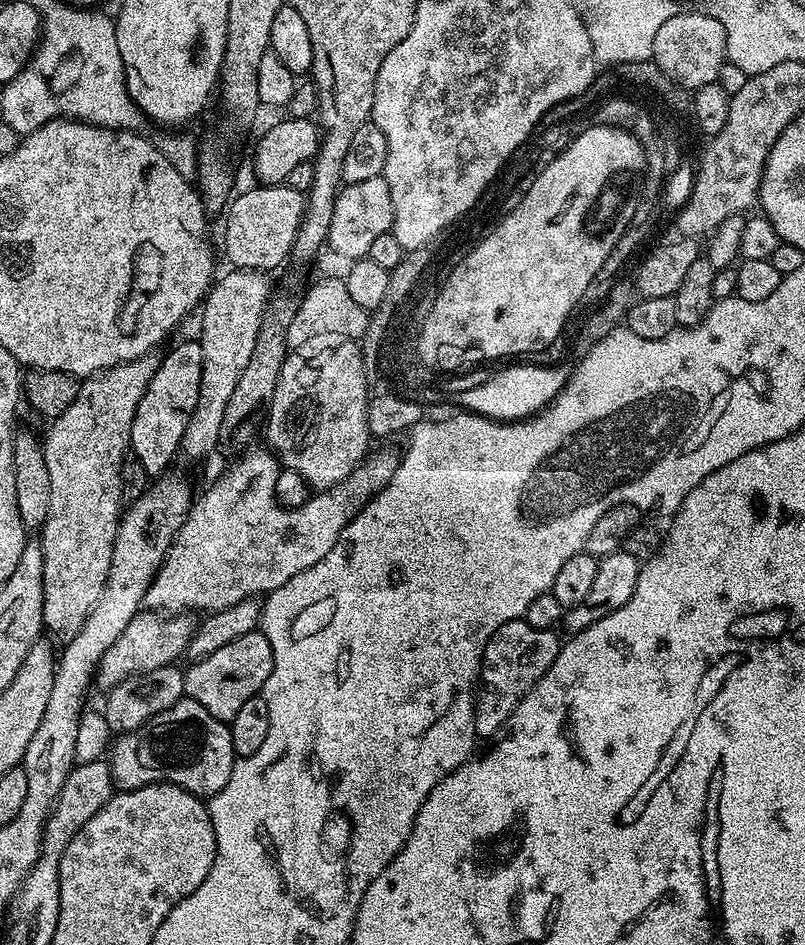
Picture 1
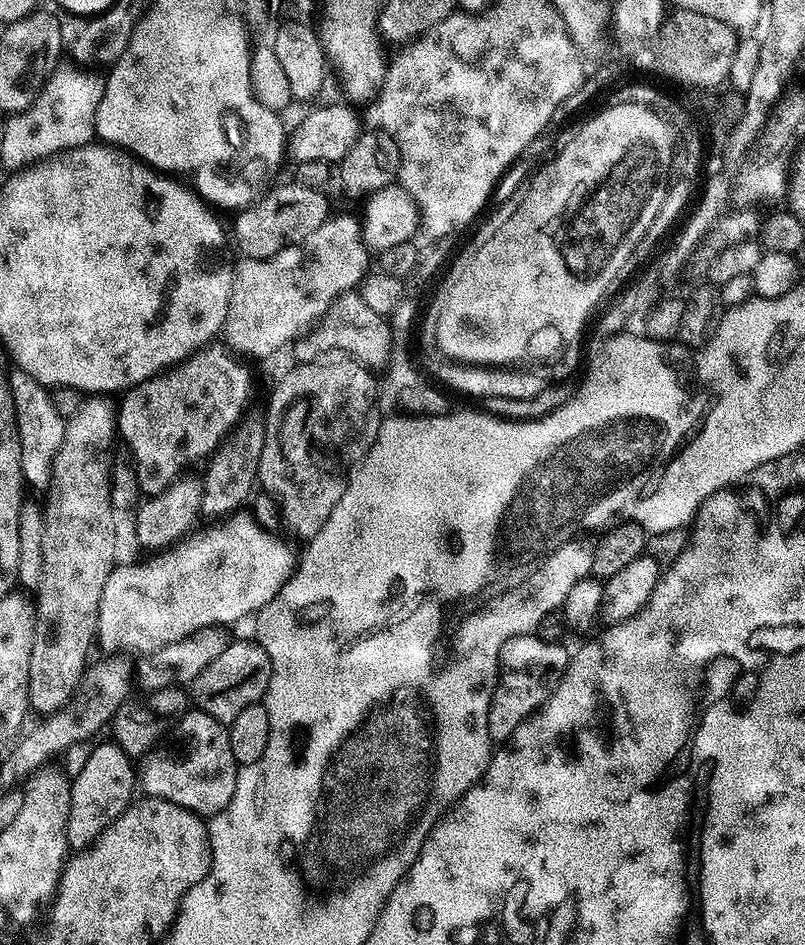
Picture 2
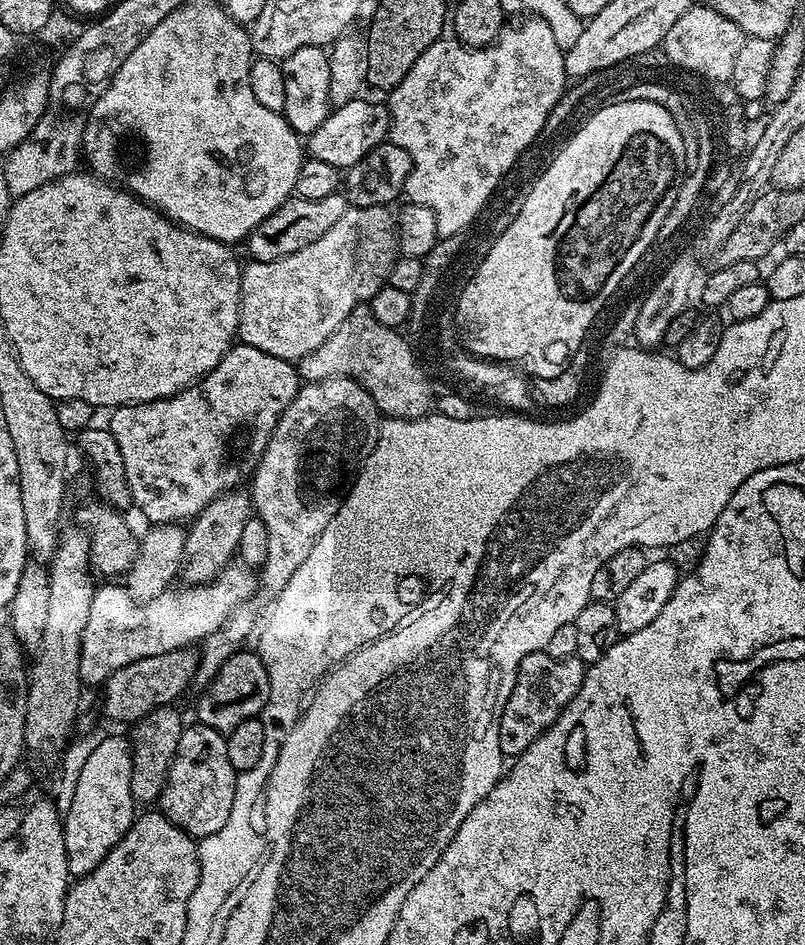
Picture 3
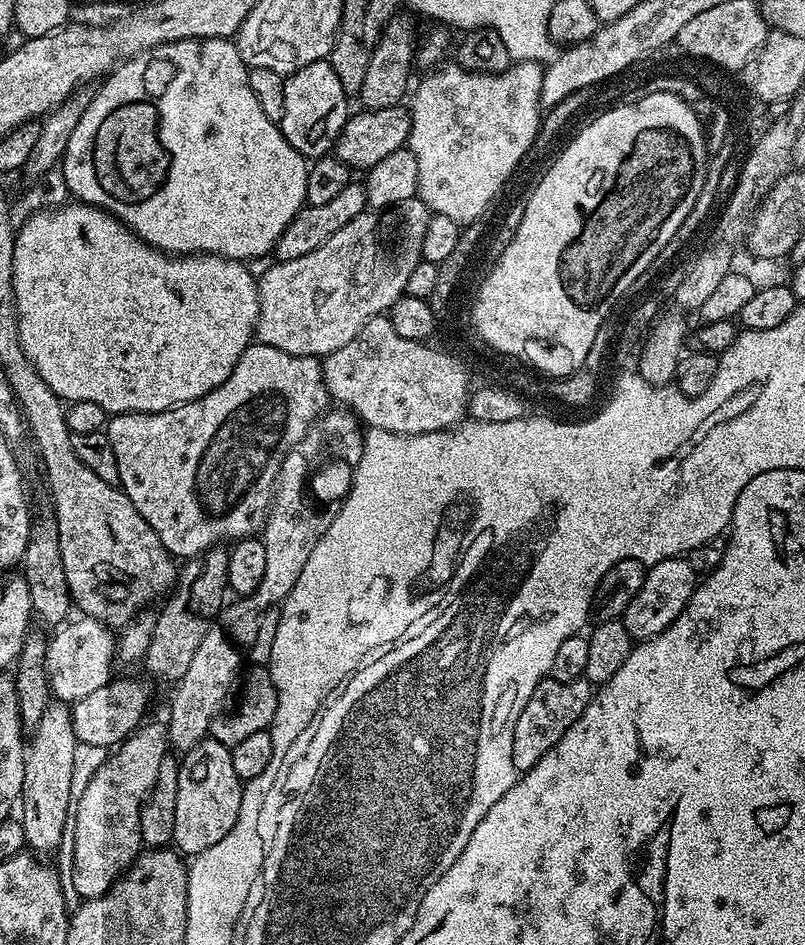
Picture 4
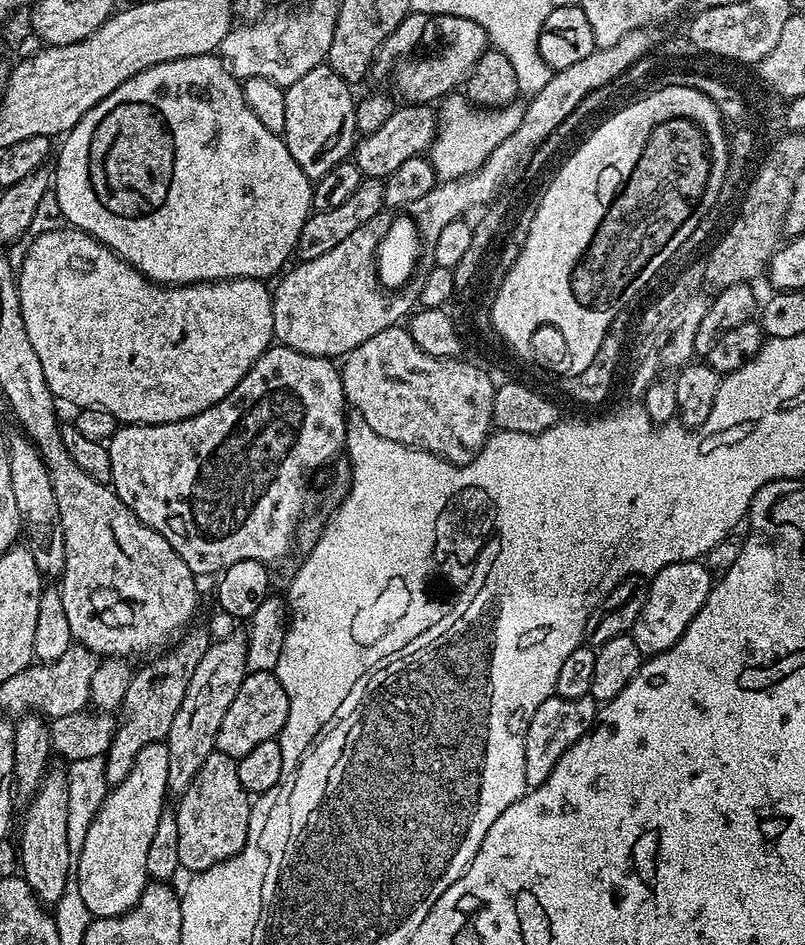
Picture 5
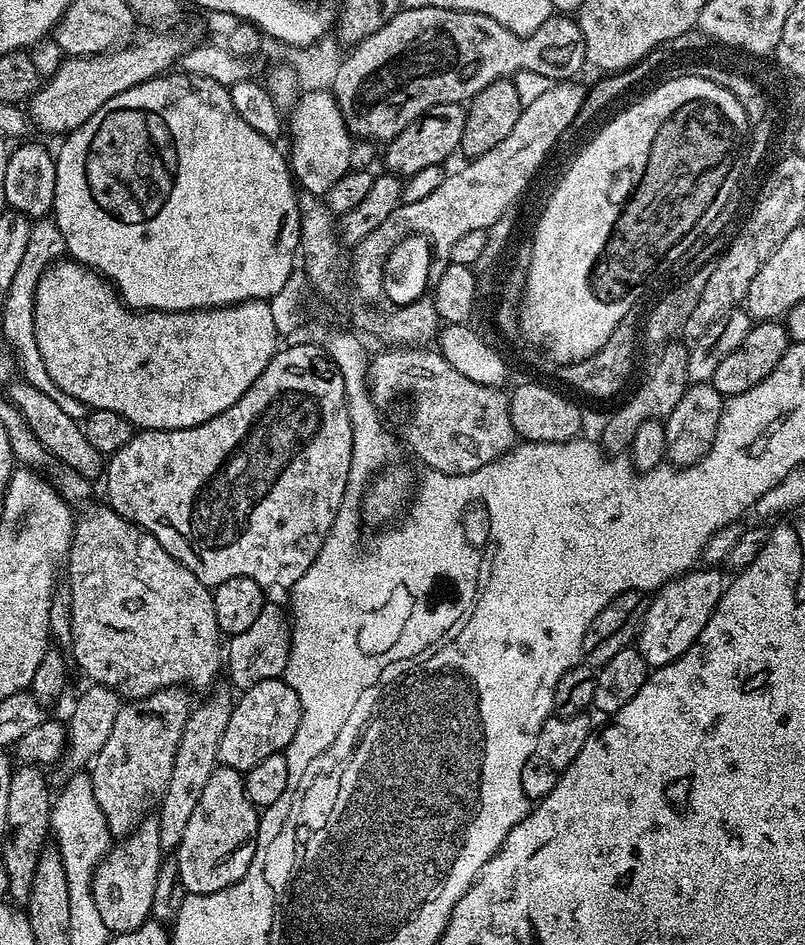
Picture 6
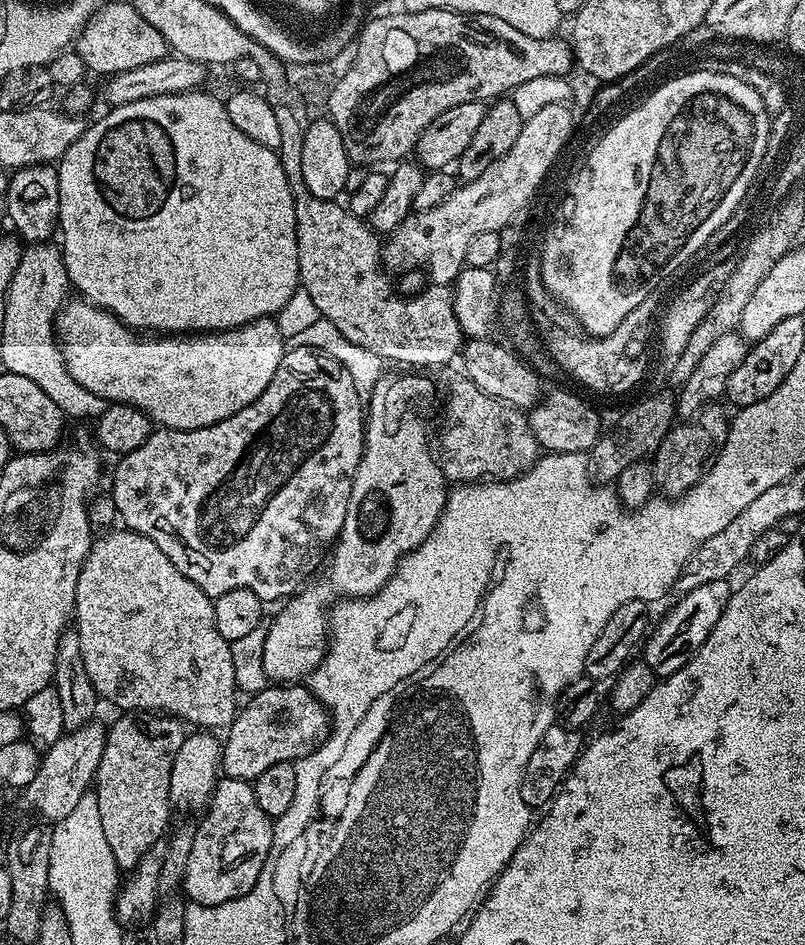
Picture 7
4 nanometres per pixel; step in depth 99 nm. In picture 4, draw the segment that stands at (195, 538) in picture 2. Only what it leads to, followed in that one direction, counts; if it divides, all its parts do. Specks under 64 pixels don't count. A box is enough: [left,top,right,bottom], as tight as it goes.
[45,615,116,702]

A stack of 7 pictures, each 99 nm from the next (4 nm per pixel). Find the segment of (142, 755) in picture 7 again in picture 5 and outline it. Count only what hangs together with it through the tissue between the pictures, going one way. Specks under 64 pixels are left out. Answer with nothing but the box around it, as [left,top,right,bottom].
[104,627,210,786]

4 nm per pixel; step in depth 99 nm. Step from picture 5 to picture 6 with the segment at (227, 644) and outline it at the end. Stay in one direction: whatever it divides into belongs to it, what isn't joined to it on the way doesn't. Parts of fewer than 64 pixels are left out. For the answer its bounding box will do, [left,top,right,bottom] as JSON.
[158,691,234,850]

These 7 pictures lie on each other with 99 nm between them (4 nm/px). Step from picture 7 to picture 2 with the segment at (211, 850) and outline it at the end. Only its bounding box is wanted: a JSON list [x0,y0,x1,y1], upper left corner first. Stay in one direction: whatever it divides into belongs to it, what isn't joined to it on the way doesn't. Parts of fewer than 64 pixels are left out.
[138,710,238,818]

